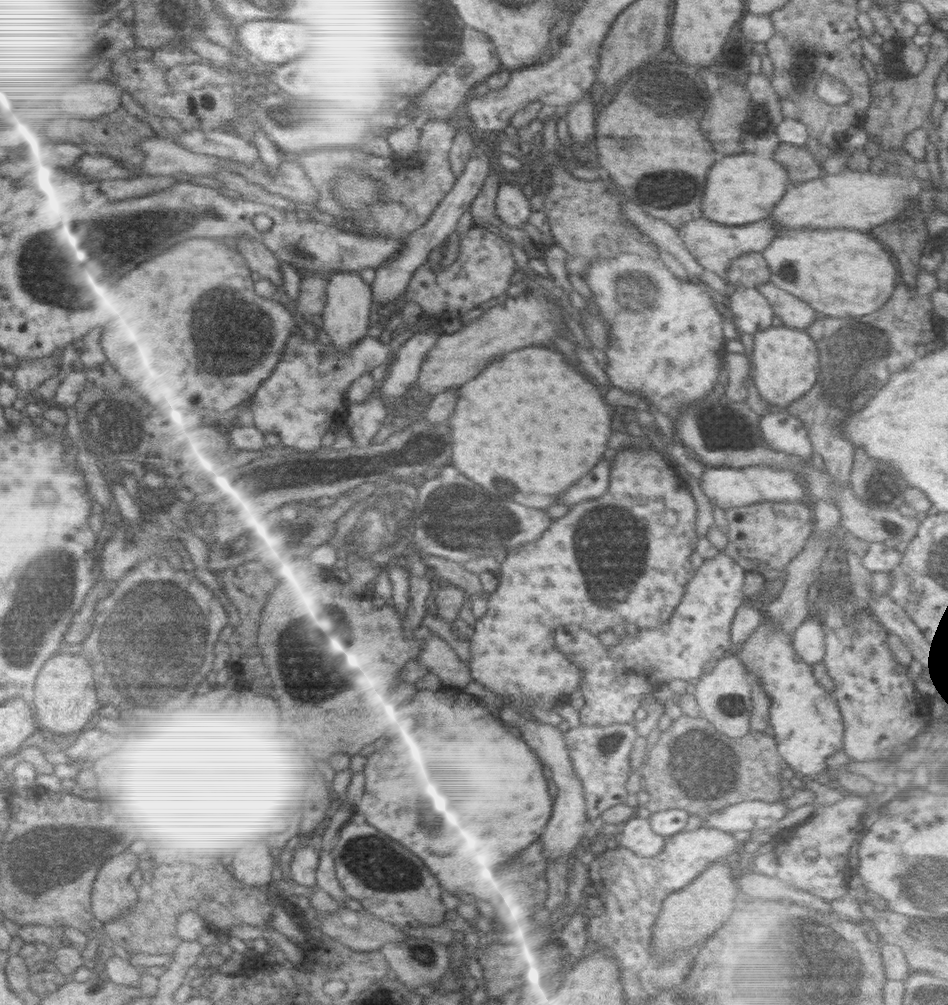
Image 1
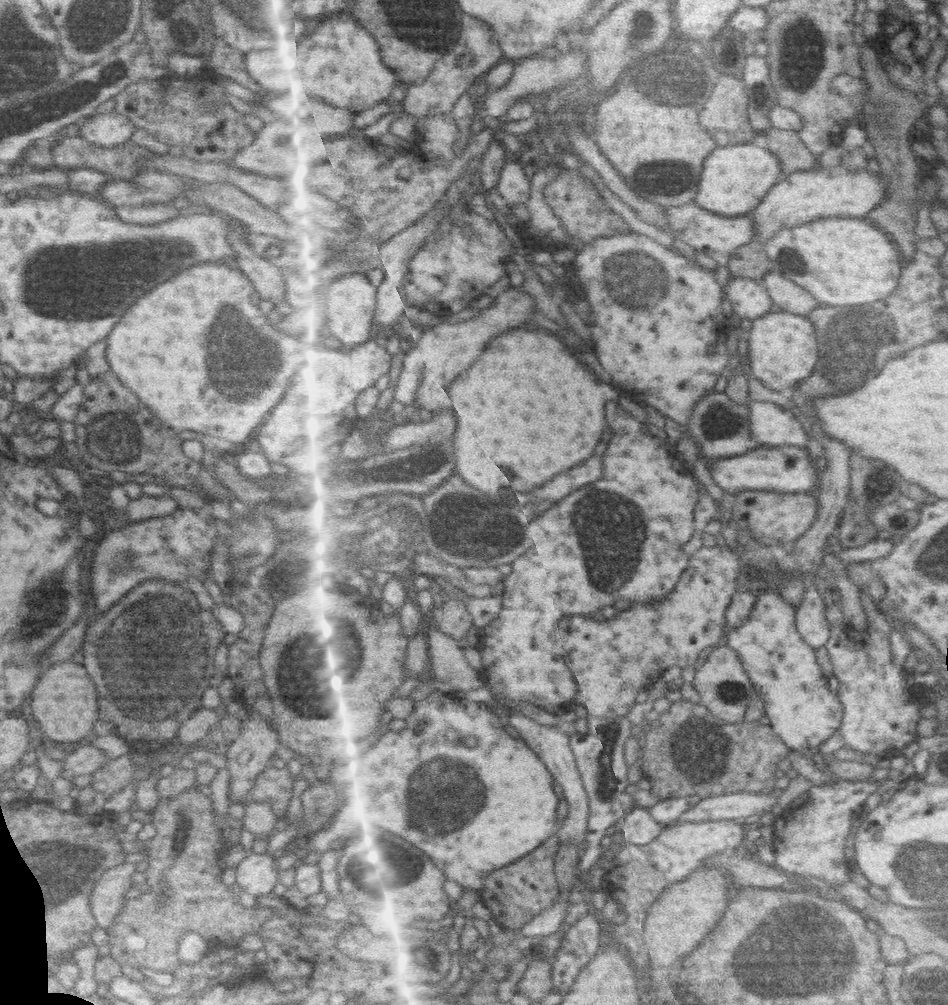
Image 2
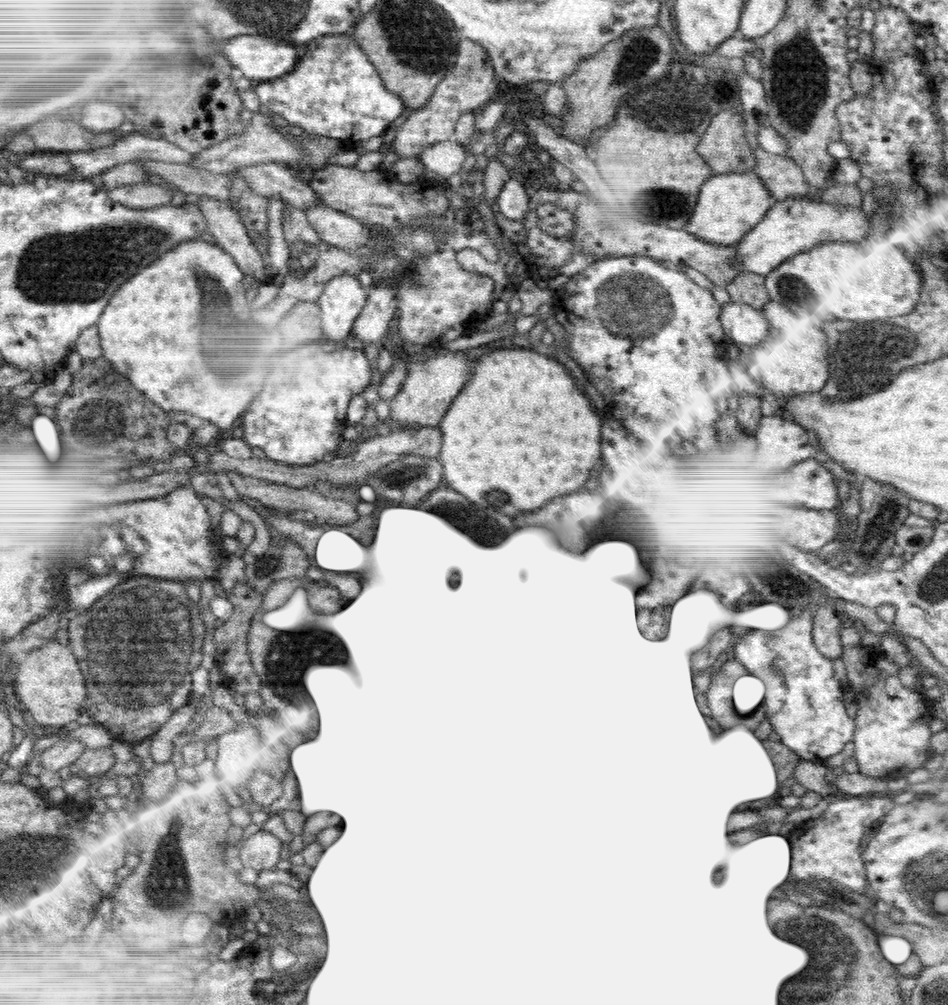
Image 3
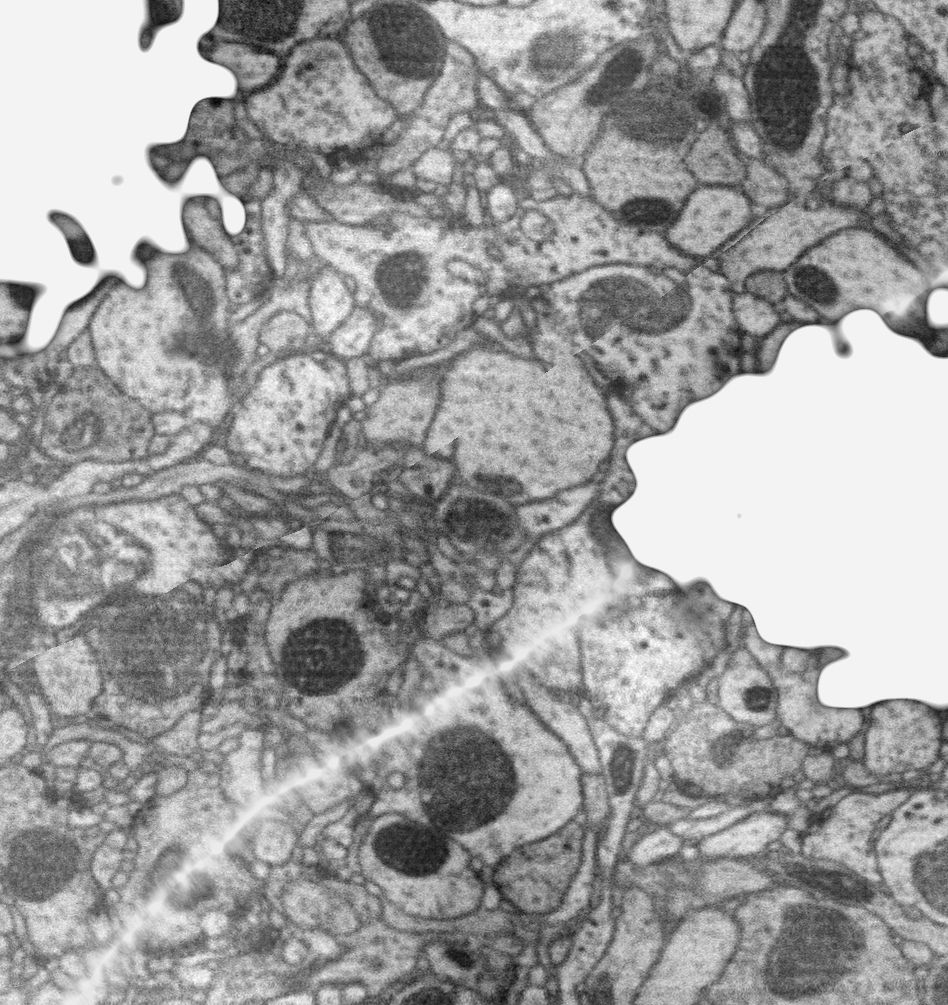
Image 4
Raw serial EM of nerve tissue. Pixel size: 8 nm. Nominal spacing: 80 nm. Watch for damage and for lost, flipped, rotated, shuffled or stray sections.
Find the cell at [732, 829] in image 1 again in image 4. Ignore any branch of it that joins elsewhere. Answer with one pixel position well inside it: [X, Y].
[693, 832]

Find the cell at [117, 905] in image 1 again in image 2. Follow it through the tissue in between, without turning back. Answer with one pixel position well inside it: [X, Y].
[107, 900]

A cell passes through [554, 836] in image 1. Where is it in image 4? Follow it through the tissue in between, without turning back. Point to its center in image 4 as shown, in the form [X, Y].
[564, 720]

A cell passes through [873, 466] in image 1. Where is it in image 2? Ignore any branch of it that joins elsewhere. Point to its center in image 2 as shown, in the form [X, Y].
[872, 484]

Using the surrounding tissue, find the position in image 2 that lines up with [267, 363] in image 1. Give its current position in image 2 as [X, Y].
[279, 391]

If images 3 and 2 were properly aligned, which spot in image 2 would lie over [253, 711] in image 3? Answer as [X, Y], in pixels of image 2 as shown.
[266, 725]

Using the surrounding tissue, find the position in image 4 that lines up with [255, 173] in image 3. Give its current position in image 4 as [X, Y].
[241, 180]

